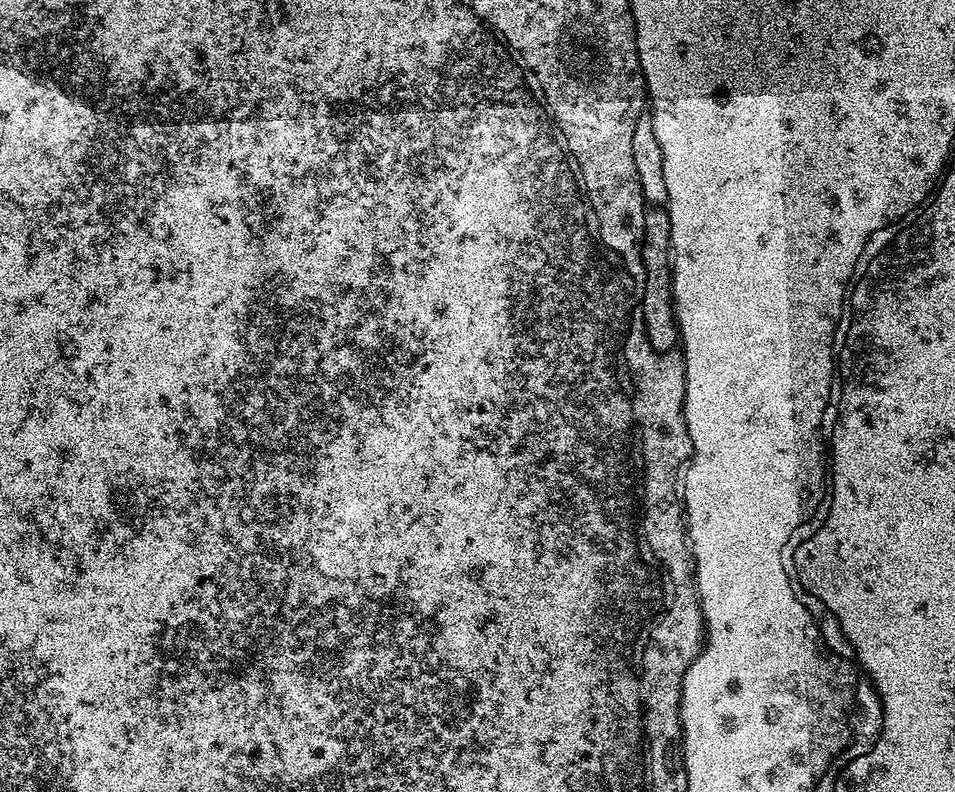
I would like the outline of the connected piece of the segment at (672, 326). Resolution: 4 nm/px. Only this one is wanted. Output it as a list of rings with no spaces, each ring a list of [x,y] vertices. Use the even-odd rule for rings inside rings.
[[[652,206],[645,211],[644,229],[640,235],[640,257],[644,267],[642,318],[646,338],[656,352],[671,352],[678,344],[678,325],[672,303],[672,235],[667,207]]]

